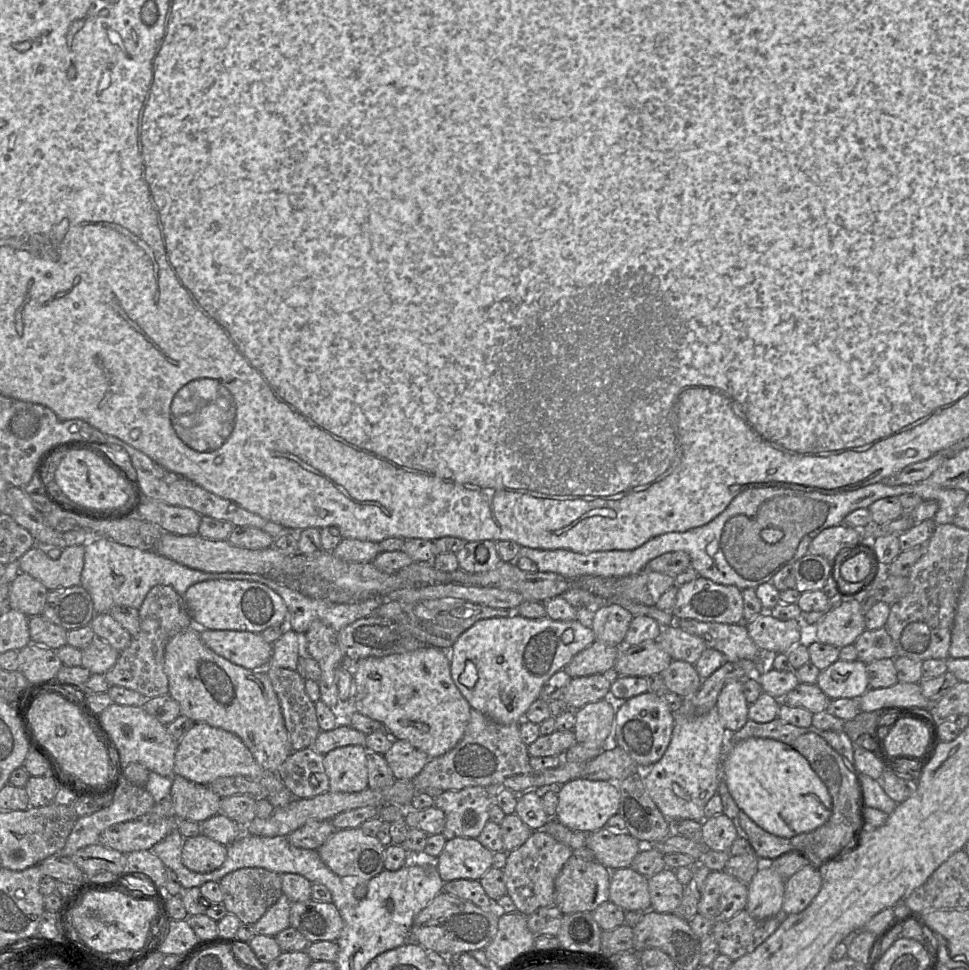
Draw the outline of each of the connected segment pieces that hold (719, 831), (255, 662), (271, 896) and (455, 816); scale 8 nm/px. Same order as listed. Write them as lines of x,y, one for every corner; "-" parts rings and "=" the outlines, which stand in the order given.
723,813
704,819
701,824
702,843
711,851
728,852
738,837
733,822
=
200,629
200,638
213,652
246,669
263,670
266,668
272,656
272,644
267,643
260,633
=
260,867
237,869
222,877
219,883
227,912
245,924
255,924
283,894
281,875
=
473,786
461,790
447,790
434,798
434,806
441,809
446,817
446,824
442,832
446,840
455,837
477,838
489,821
489,809
493,805
493,798
484,787

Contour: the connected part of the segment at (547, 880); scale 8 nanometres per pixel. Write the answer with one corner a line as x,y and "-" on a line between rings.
544,830
533,831
520,847
508,852
503,868
506,894
514,902
516,912
528,916
538,908
554,905
555,879
571,856
573,850
570,847

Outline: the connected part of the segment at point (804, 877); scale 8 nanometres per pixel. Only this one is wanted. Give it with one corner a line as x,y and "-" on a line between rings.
805,864
785,882
782,911
795,914
803,911
815,898
822,886
822,873

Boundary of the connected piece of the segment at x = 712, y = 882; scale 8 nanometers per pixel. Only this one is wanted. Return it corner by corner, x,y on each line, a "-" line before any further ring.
711,871
705,880
698,913
713,923
728,920
745,909
748,885
723,871

